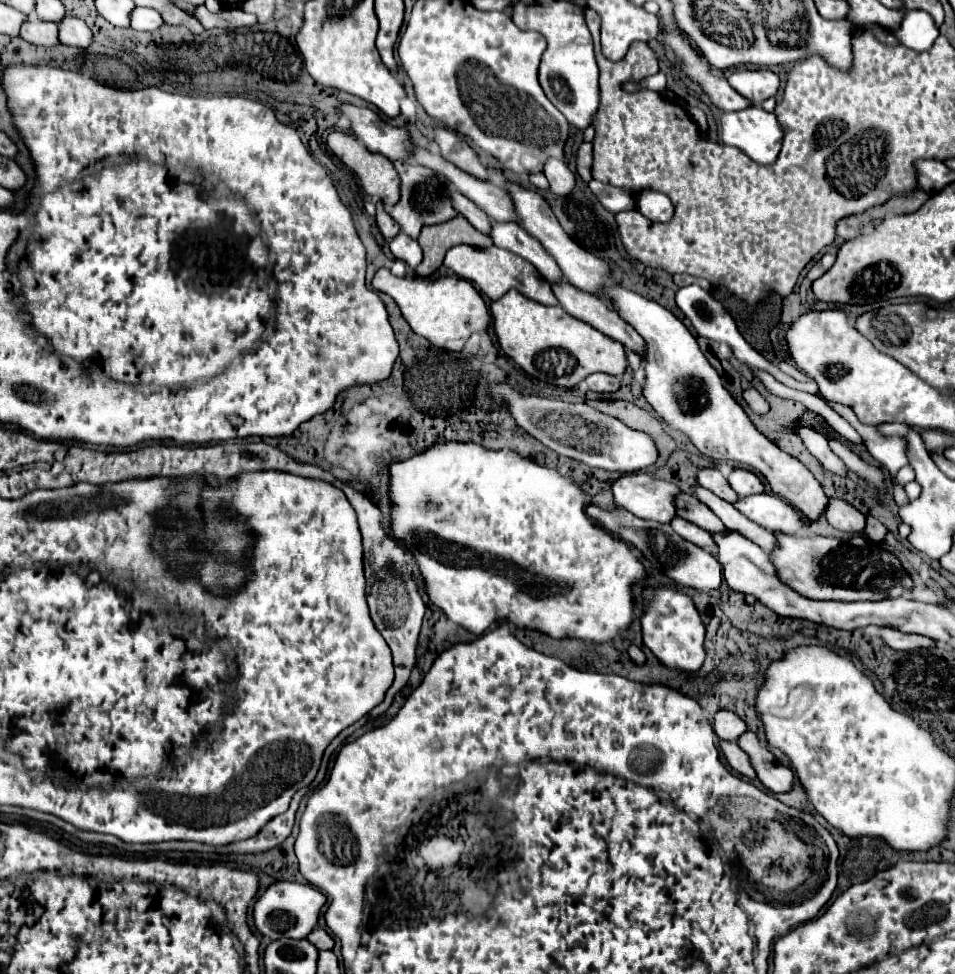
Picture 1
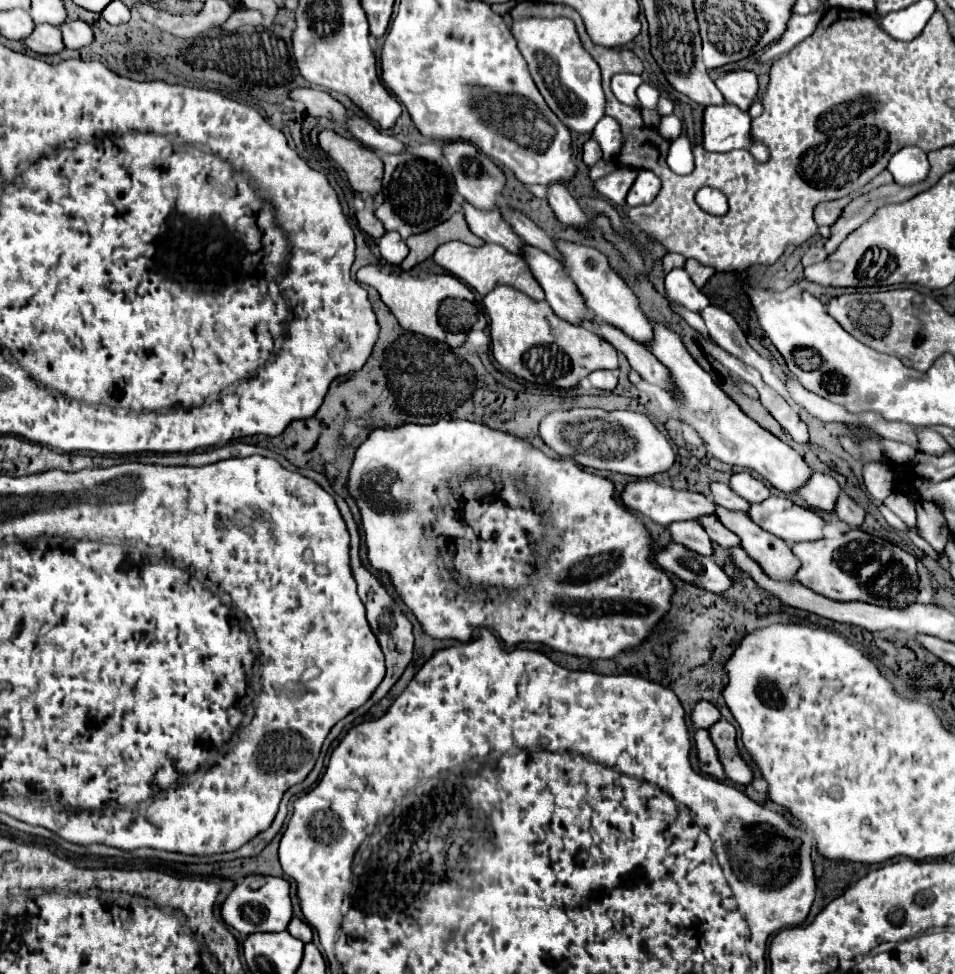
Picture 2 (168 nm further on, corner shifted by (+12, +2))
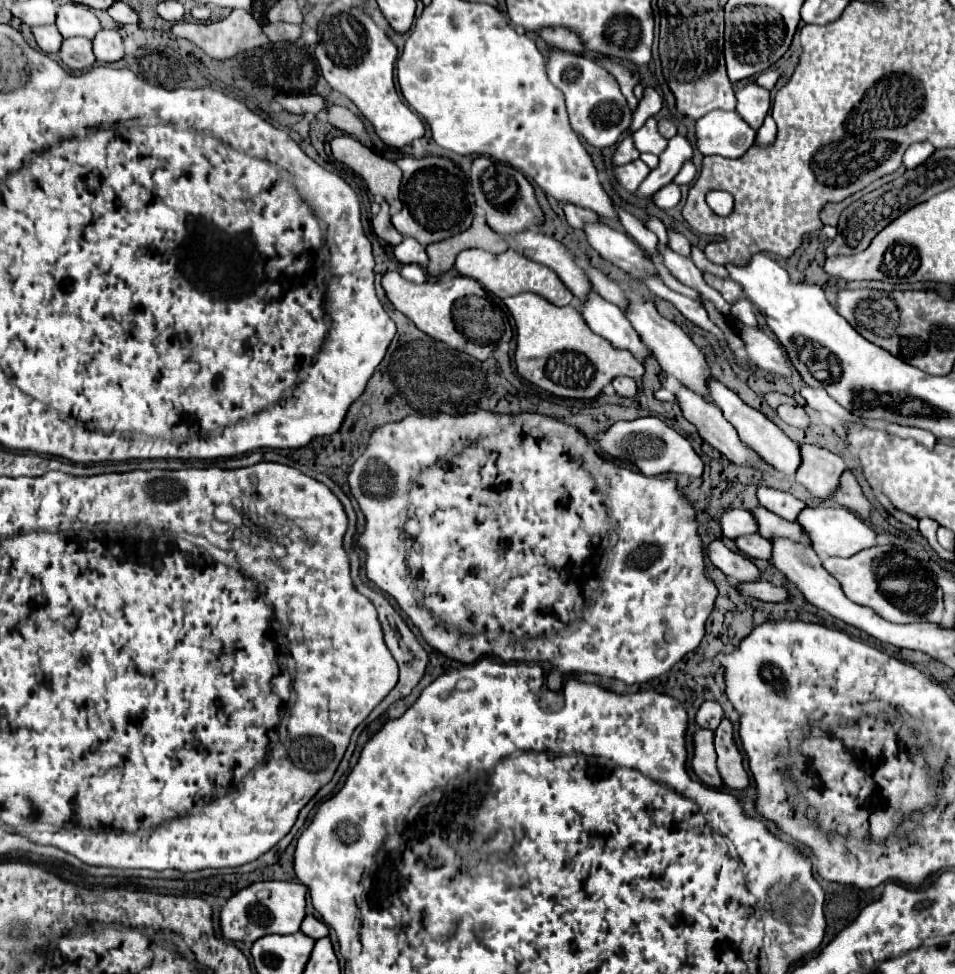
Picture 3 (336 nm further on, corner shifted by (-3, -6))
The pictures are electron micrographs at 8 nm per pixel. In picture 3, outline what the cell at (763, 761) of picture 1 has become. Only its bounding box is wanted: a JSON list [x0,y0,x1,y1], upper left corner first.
[715,718,749,790]

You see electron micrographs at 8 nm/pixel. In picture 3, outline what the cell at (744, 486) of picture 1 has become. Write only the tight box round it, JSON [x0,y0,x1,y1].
[757,486,805,522]

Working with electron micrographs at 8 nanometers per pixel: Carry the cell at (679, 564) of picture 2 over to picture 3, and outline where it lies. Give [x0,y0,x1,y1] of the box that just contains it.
[737,582,789,602]

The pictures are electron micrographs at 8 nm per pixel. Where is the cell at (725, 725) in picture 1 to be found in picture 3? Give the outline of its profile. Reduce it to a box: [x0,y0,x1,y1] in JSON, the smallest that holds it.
[695,702,723,730]

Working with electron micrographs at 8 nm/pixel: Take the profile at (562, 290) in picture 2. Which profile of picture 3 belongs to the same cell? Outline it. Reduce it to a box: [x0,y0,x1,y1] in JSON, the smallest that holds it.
[573,292,651,356]

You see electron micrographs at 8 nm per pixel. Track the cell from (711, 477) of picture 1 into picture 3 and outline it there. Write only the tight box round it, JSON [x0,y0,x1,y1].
[751,508,807,544]

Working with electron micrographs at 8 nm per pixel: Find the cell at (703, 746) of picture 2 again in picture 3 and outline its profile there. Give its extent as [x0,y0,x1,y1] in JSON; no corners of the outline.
[691,730,723,788]

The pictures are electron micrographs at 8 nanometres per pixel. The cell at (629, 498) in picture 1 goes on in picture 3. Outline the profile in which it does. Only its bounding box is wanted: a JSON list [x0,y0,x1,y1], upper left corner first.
[721,508,757,540]

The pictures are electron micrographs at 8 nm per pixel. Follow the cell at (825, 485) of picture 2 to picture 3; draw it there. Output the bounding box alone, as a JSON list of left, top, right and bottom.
[795,444,847,498]

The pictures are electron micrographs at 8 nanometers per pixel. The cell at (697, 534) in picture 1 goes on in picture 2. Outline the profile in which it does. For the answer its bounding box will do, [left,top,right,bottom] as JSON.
[670,522,712,556]

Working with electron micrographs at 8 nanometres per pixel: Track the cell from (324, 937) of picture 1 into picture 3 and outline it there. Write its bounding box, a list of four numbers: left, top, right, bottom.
[301,914,329,940]

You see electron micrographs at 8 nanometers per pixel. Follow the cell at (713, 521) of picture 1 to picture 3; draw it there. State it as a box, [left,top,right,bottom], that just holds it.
[735,534,771,560]

